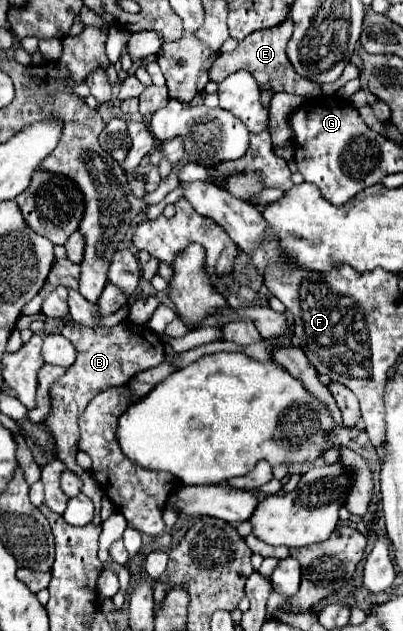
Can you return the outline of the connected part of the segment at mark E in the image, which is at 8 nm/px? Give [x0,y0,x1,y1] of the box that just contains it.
[208,18,320,98]

